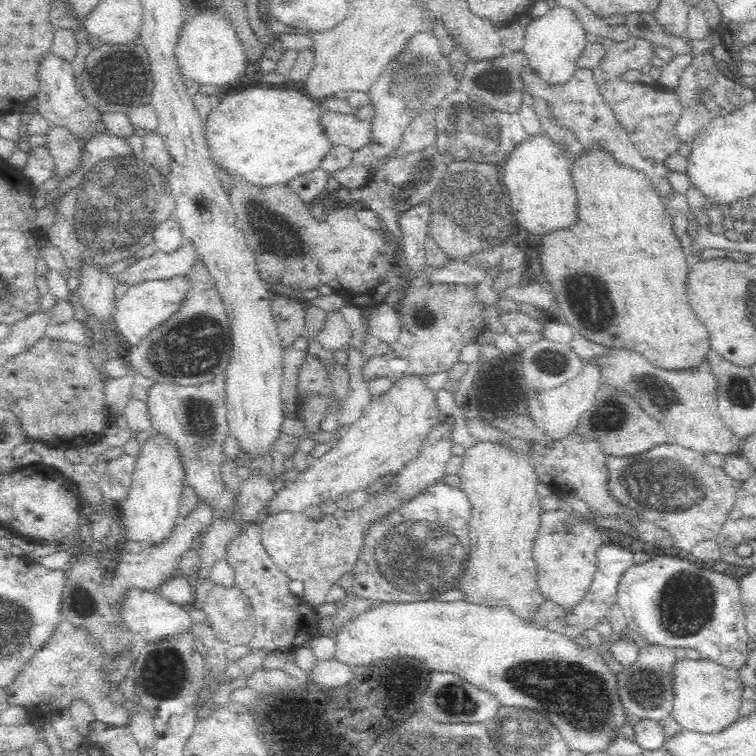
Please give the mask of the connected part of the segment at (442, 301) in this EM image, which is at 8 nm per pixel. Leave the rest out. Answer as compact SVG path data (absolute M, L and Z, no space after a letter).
M413 283L395 304L400 321L400 334L390 343L395 358L406 362L404 372L384 372L390 380L403 376L431 375L448 372L460 362L460 351L488 330L484 321L486 304L476 296L476 284Z

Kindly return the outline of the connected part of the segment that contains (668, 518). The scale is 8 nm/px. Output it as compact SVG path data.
M667 442L633 457L607 456L606 462L610 471L609 487L612 494L642 514L648 522L654 523L658 528L666 531L670 546L680 552L686 552L686 554L693 546L702 541L715 540L718 530L722 528L727 514L735 503L734 480L719 467L711 467L706 463L702 453L686 450L682 446L672 446Z

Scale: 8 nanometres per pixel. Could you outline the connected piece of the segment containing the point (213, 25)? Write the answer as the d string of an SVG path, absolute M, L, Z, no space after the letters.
M206 9L194 16L185 17L174 46L174 56L182 76L195 82L199 87L203 84L212 84L219 88L230 86L245 73L247 62L245 50L234 27L226 18L219 18Z

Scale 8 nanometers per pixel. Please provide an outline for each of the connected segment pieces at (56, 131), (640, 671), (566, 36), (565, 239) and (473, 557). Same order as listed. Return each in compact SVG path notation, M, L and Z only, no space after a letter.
M51 124L42 136L46 139L46 148L54 158L55 170L60 175L72 171L81 158L74 136L66 128Z
M640 642L640 648L634 664L631 664L622 674L618 674L618 686L623 705L630 716L637 720L659 721L674 714L675 676L674 667L678 662L675 650L660 645L649 645Z
M560 6L550 9L543 17L535 19L526 27L525 43L521 50L526 67L538 79L546 81L552 88L564 88L579 68L577 60L587 45L586 32L572 12Z
M600 152L576 160L572 176L580 202L578 222L569 229L544 236L539 248L541 279L555 298L557 317L588 341L609 349L634 350L656 368L676 372L696 370L710 352L710 336L688 306L686 282L691 260L674 233L674 212L666 199L644 174L622 168Z
M476 443L474 448L466 450L464 454L464 466L460 470L460 480L462 480L462 490L468 494L472 502L472 518L470 518L470 532L467 540L470 540L470 558L459 580L456 590L464 594L464 602L470 604L482 604L482 606L512 606L512 612L520 618L534 618L540 604L544 602L540 592L538 596L534 594L536 584L532 580L536 576L536 562L532 558L532 546L538 536L540 528L540 516L544 512L540 507L540 495L536 492L536 485L539 478L532 468L526 464L522 456L514 456L506 450L502 450L499 445L492 443Z

